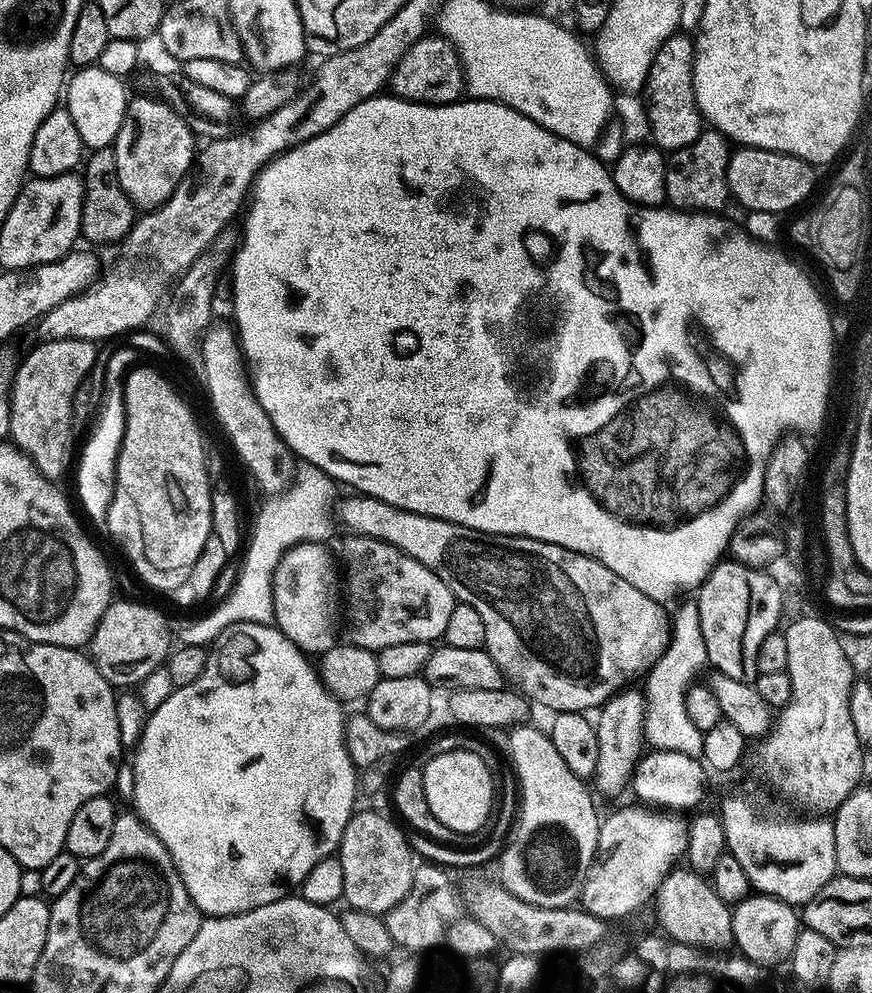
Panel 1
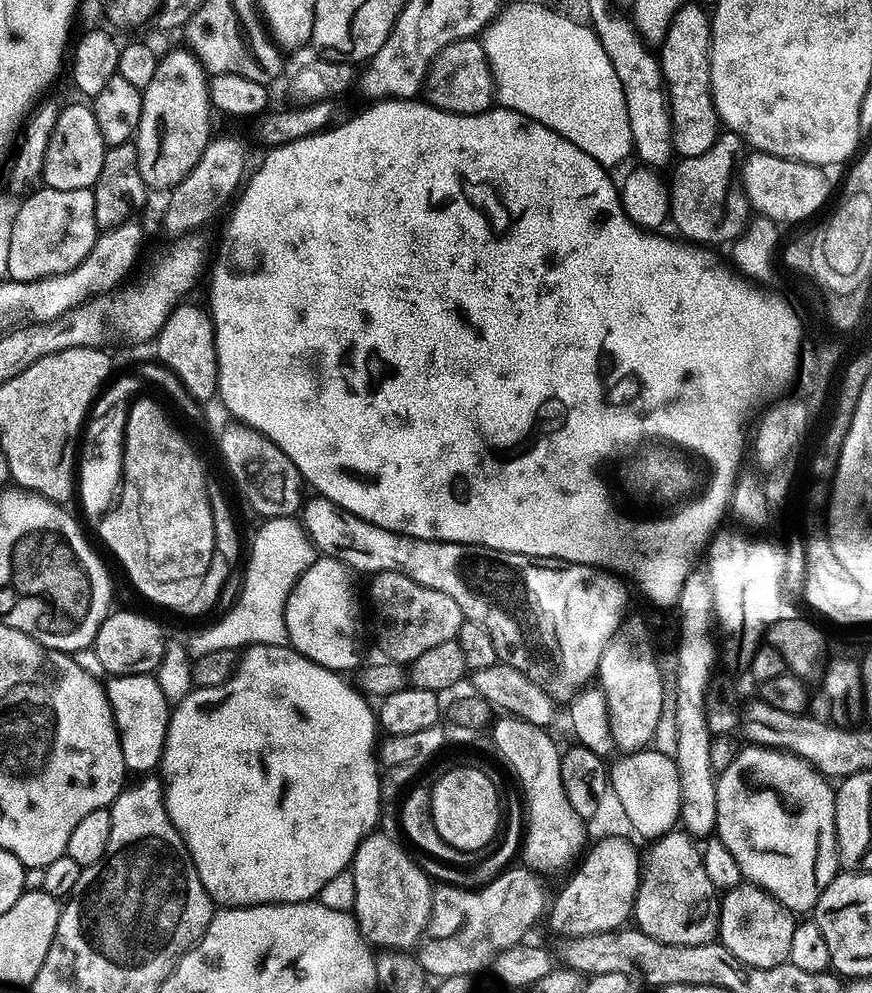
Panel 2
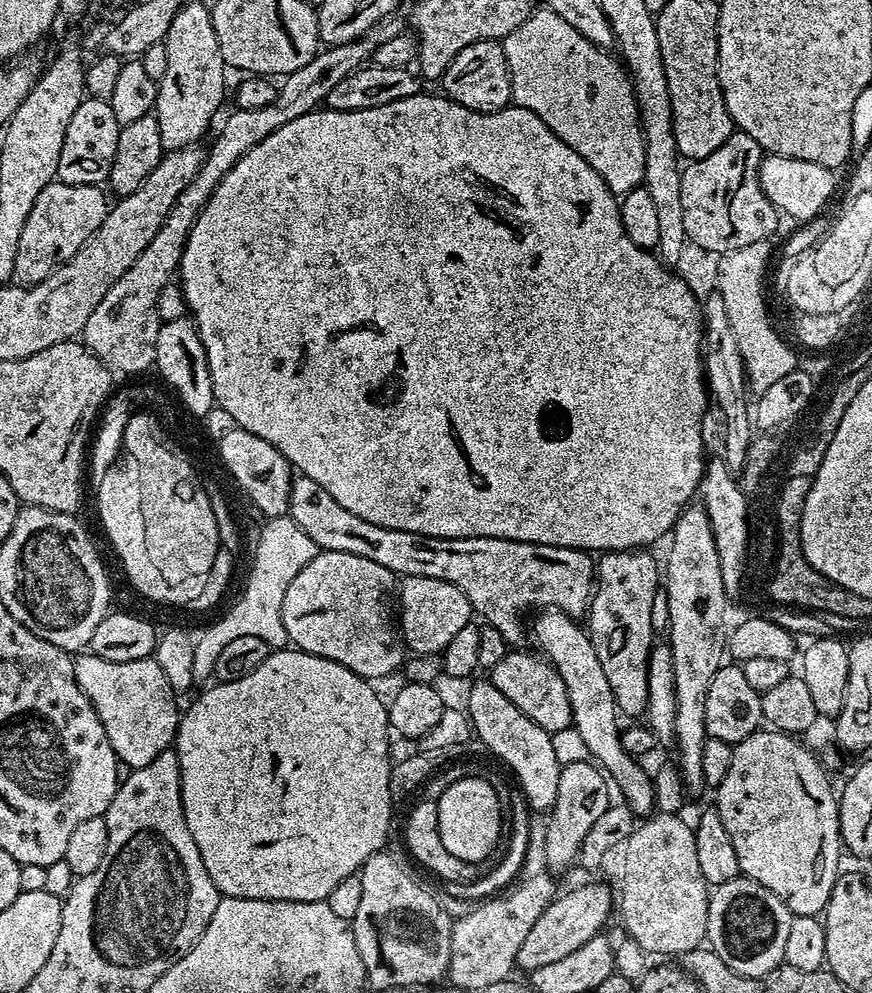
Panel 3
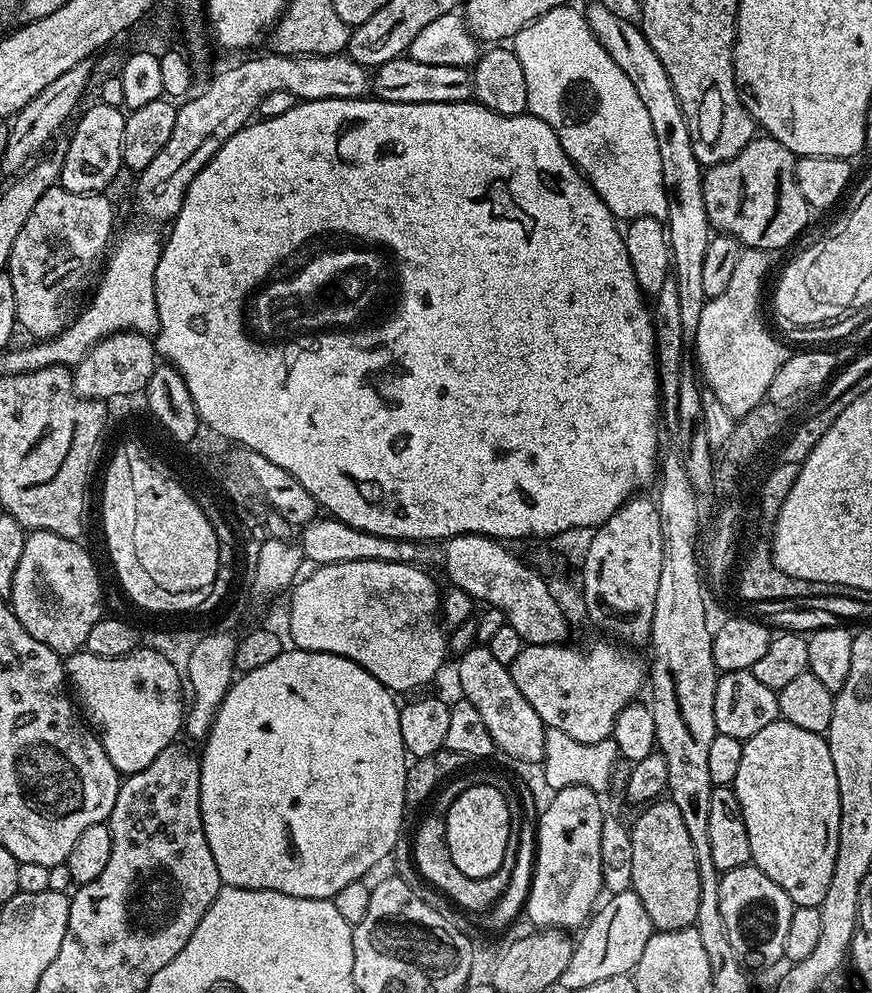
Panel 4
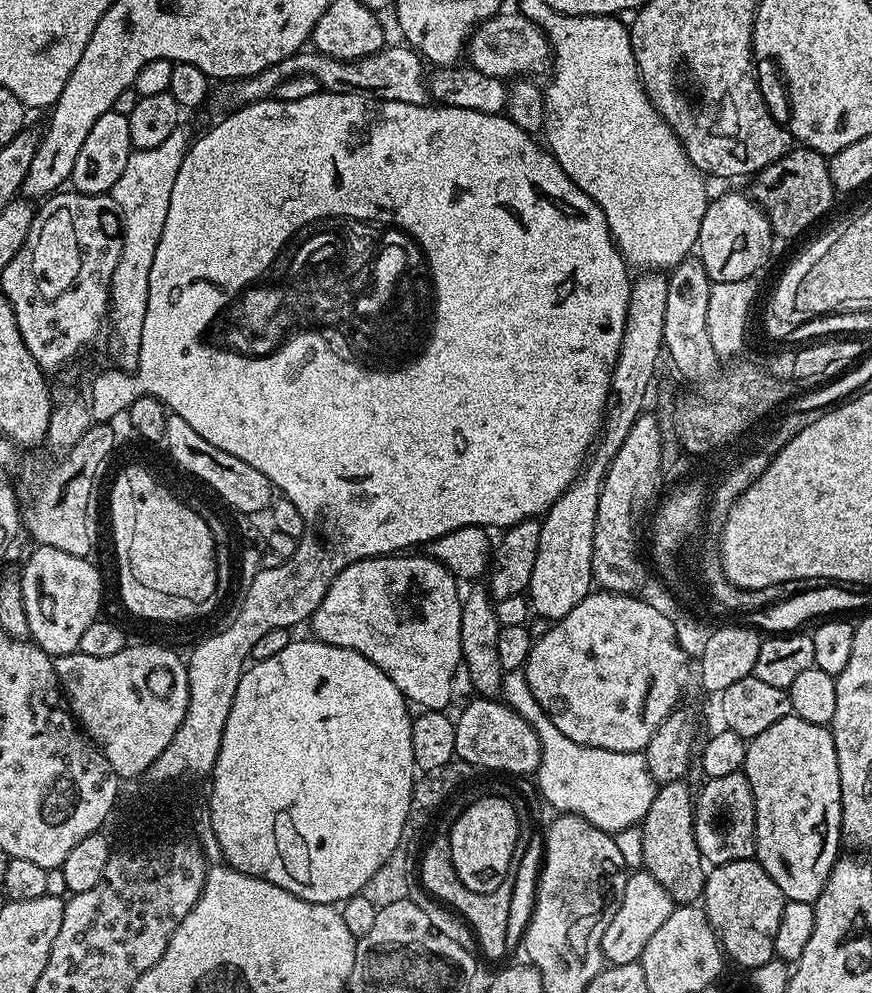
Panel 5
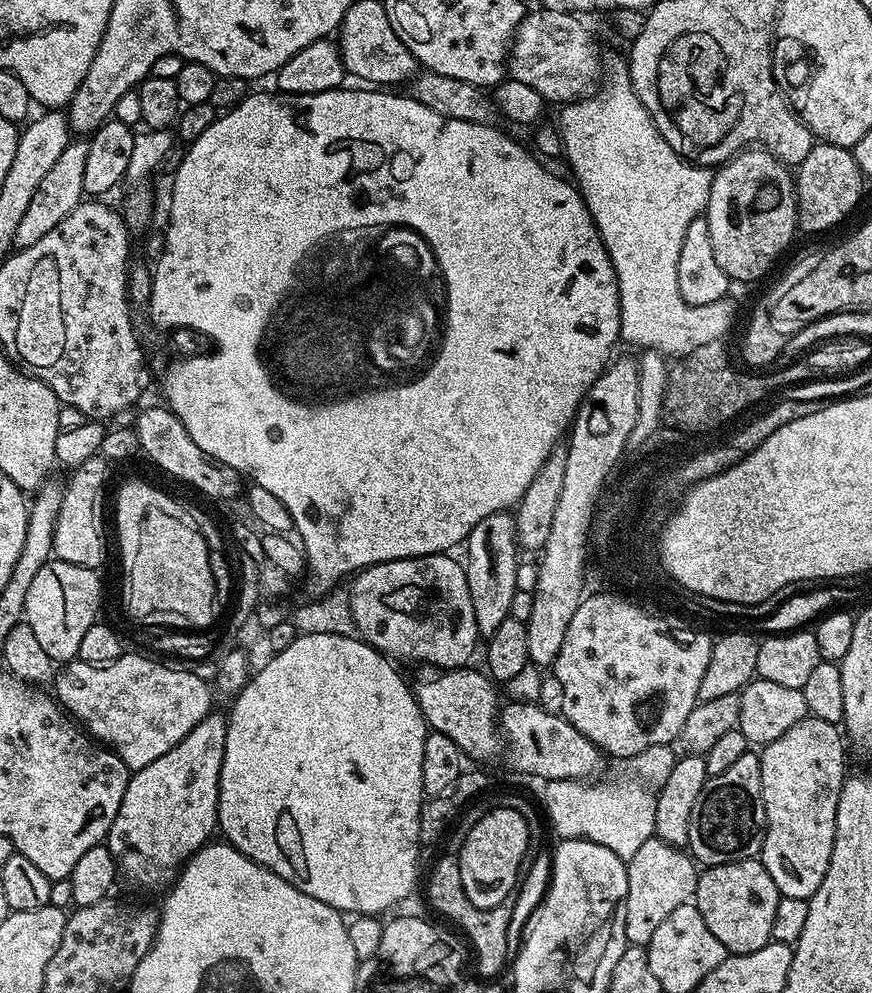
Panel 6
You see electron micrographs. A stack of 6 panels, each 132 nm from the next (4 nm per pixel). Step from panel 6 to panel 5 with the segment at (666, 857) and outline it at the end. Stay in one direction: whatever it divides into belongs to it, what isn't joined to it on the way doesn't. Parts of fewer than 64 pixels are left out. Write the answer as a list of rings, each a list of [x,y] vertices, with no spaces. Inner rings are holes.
[[[645,870],[633,871],[618,898],[614,911],[607,917],[602,934],[601,950],[608,964],[635,964],[640,959],[646,942],[670,918],[674,901],[662,884]]]

